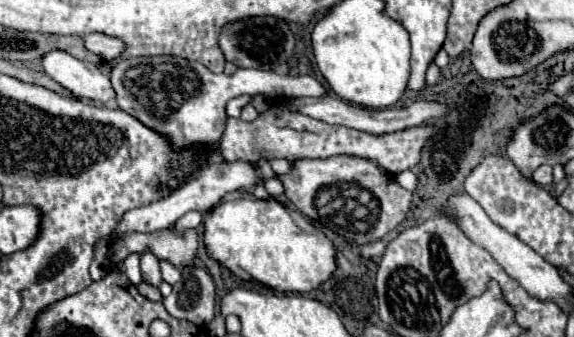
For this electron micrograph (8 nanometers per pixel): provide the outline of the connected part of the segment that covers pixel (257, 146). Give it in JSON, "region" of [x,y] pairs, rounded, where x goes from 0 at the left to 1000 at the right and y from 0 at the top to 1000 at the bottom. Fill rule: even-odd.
{"region":[[[476,306],[472,323],[465,335],[455,335],[441,365],[427,365],[420,353],[399,347],[392,401],[385,407],[385,424],[382,424],[382,454],[389,460],[392,478],[420,472],[437,484],[451,478],[455,466],[462,472],[493,466],[500,478],[517,478],[535,466],[566,472],[580,460],[618,460],[618,466],[646,472],[660,484],[667,501],[674,501],[678,513],[692,519],[730,484],[733,436],[740,430],[740,412],[747,412],[747,401],[754,401],[754,377],[713,377],[692,395],[657,407],[657,401],[643,401],[594,371],[559,365],[552,353],[538,353],[535,341],[497,329],[497,318],[490,318],[486,306]],[[483,371],[503,371],[503,377],[483,377]]]}

